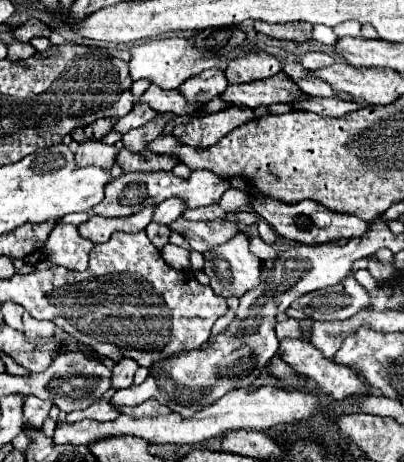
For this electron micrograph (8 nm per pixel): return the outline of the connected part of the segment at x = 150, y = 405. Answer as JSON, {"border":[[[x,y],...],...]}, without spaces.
{"border":[[[149,399],[149,401],[145,401],[141,405],[135,405],[135,407],[121,407],[121,411],[127,413],[127,415],[133,415],[133,417],[155,417],[155,415],[171,413],[169,407],[157,403],[155,399]]]}

